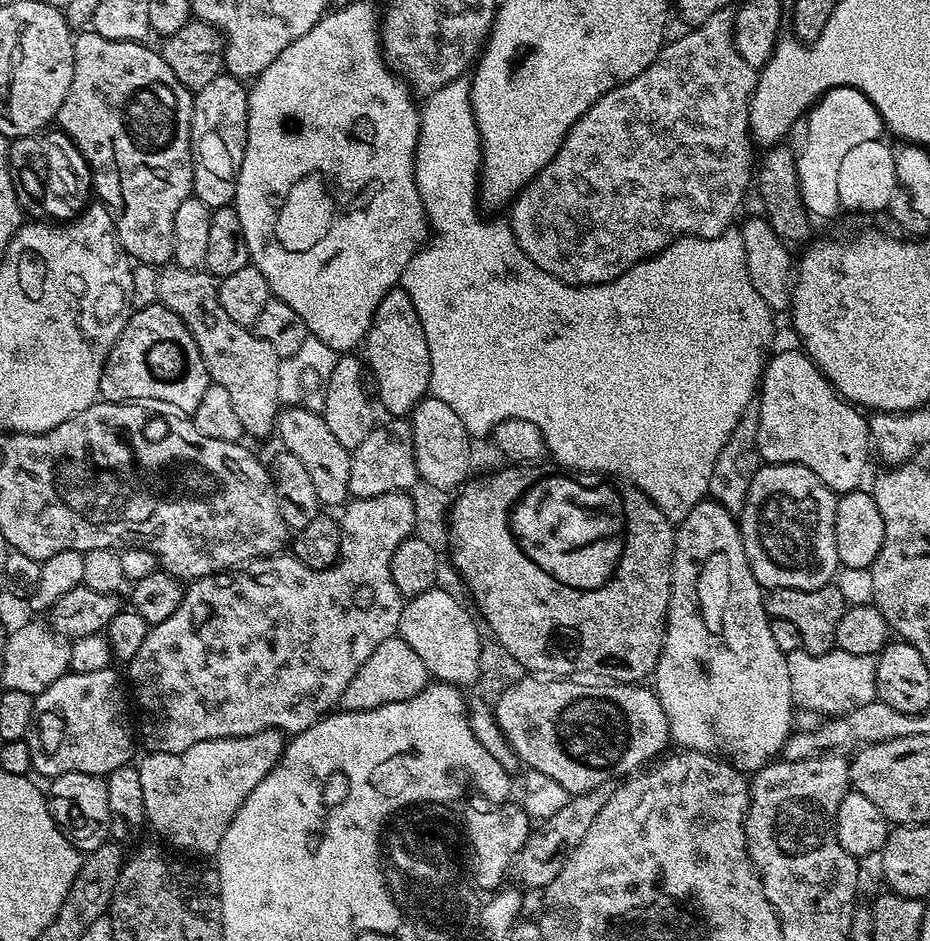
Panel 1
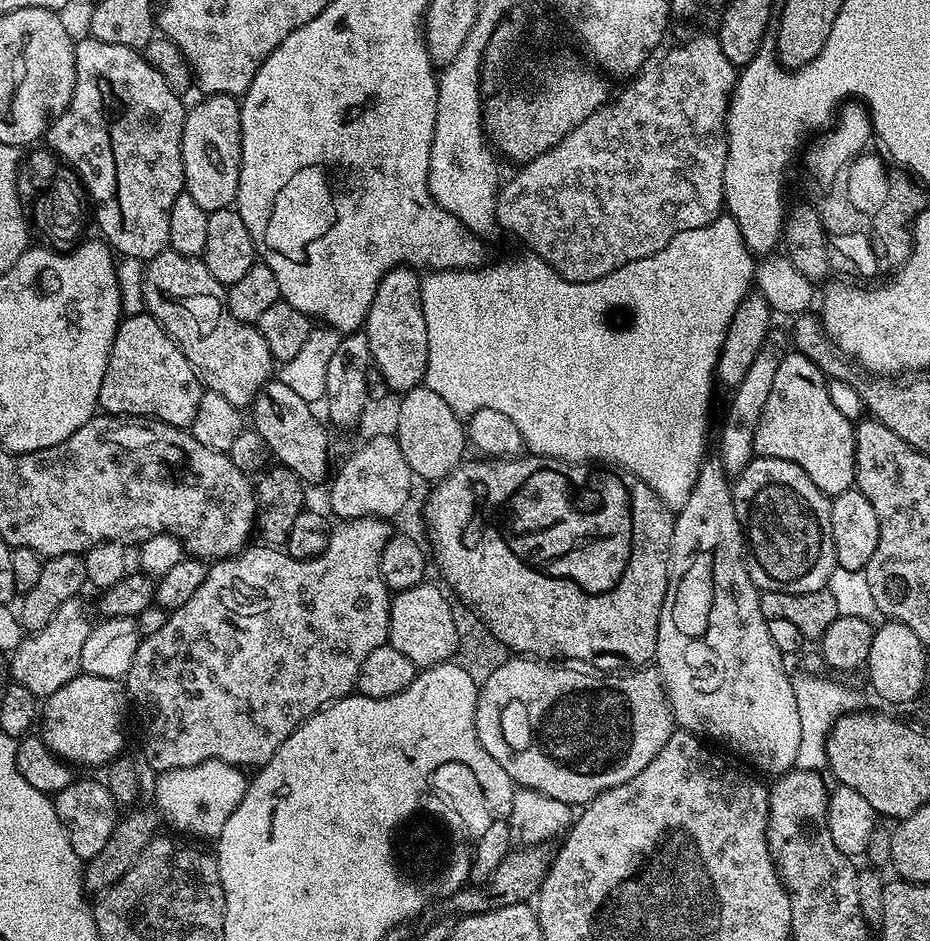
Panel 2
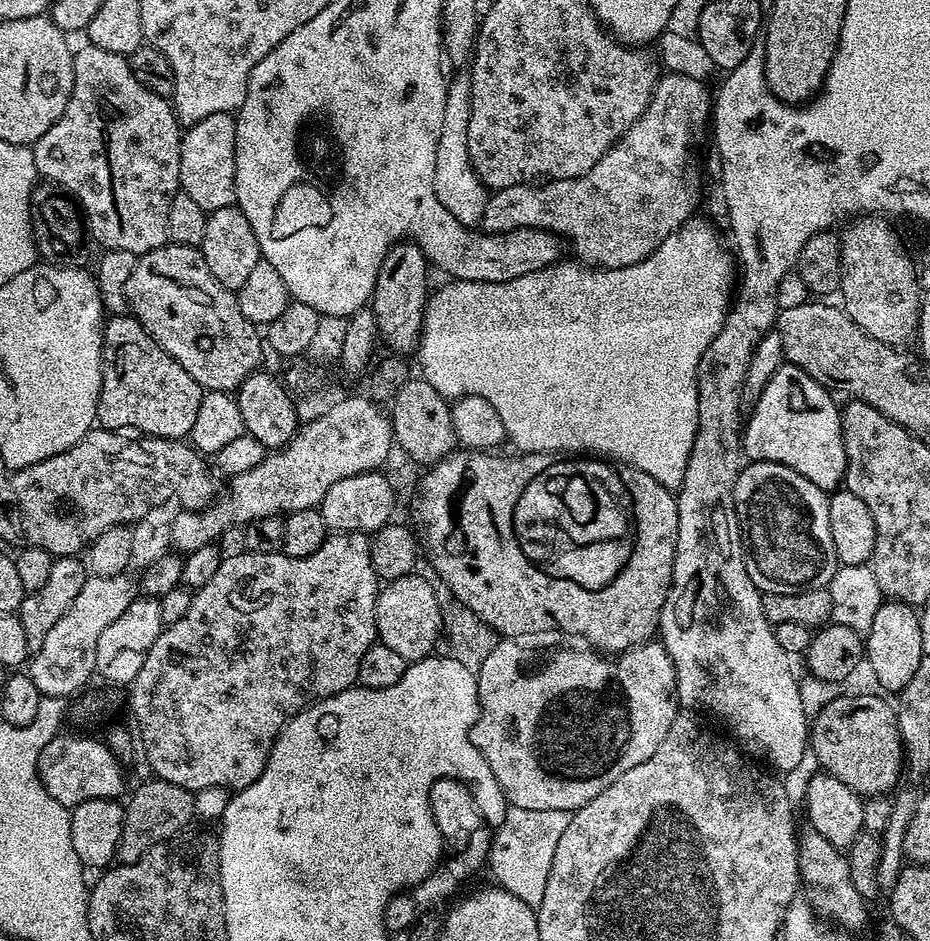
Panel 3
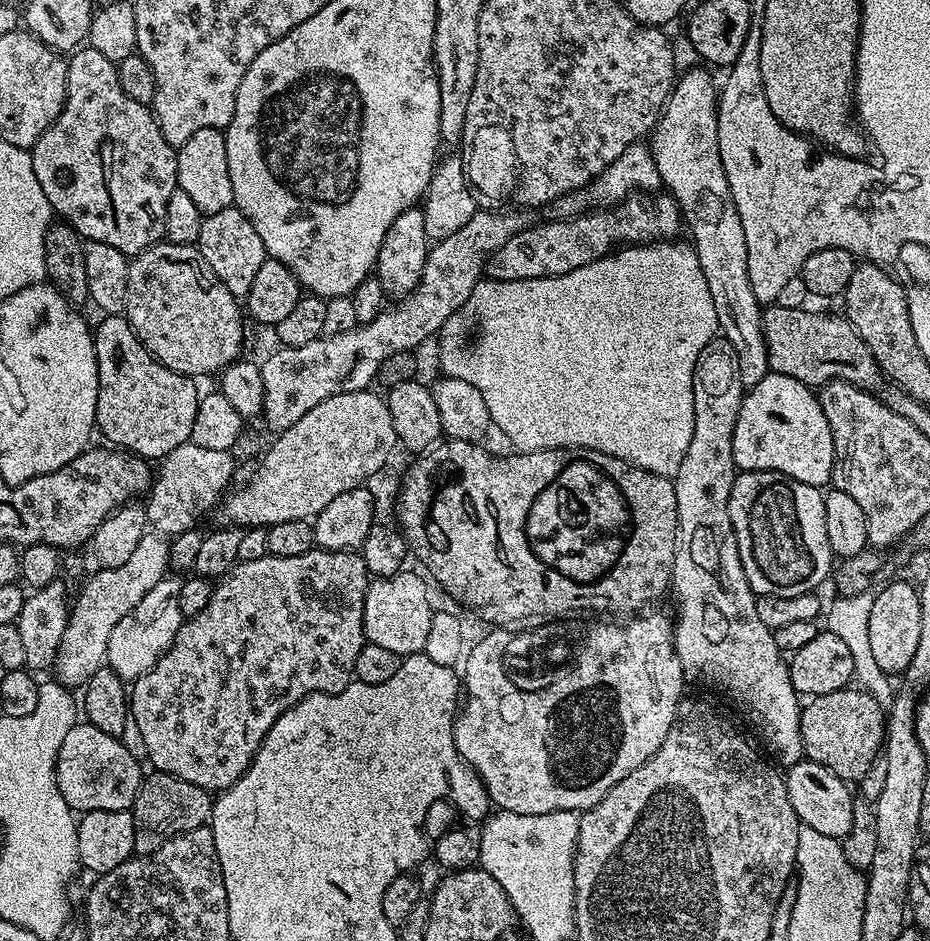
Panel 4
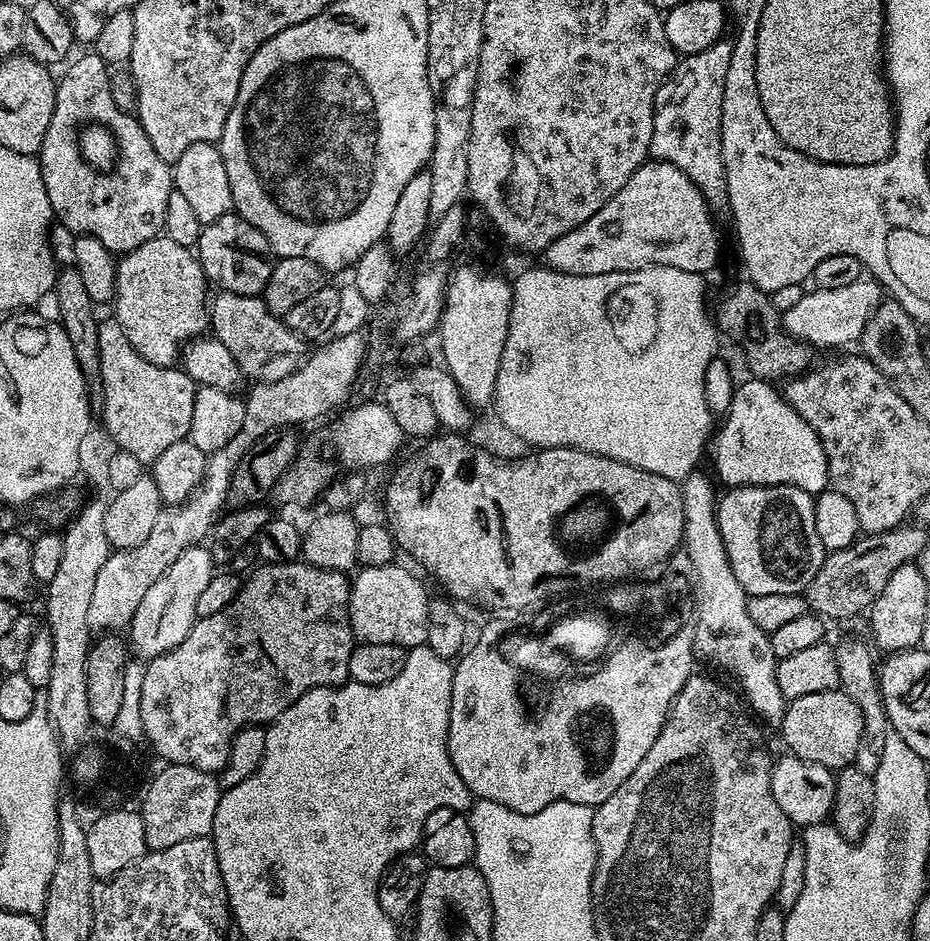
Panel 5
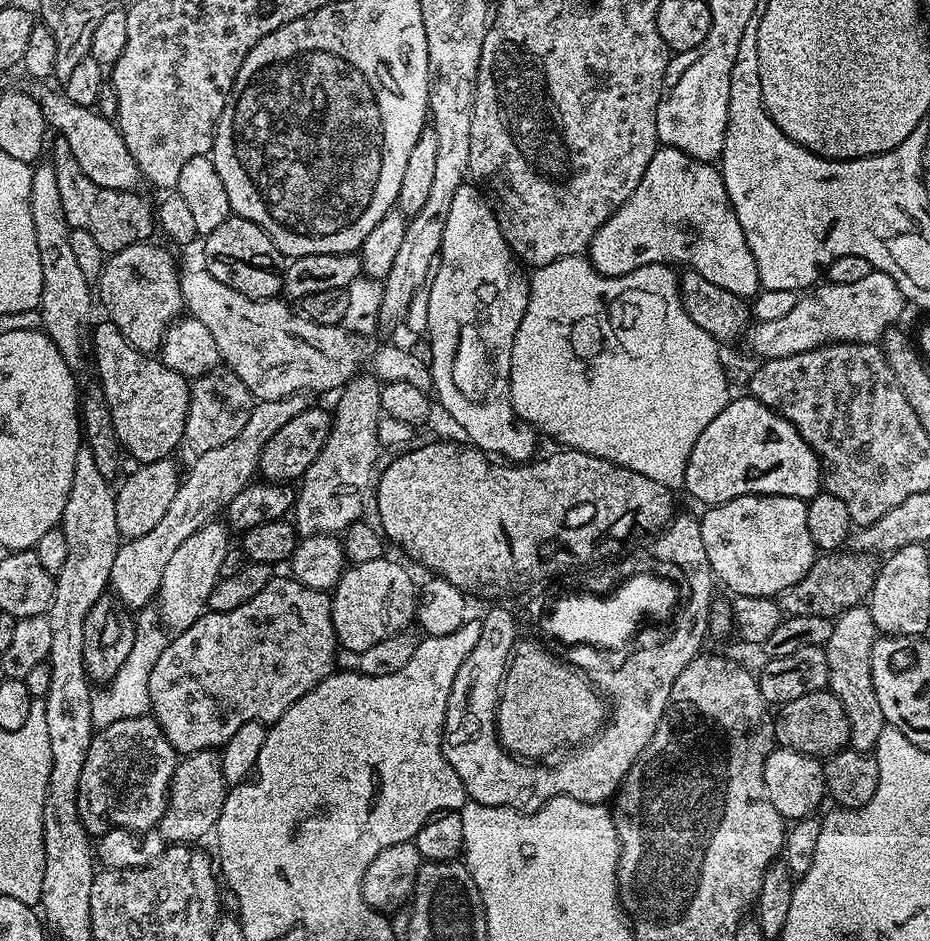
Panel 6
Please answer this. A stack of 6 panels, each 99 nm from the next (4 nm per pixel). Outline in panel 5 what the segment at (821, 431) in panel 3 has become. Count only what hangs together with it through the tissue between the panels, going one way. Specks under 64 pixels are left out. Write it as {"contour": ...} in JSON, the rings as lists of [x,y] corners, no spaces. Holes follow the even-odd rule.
{"contour":[[[748,378],[745,384],[737,383],[731,395],[732,401],[728,407],[726,415],[723,417],[724,425],[719,425],[718,431],[714,436],[714,448],[716,444],[716,472],[720,475],[719,483],[728,488],[741,488],[742,486],[766,486],[767,484],[789,484],[790,486],[798,486],[798,490],[806,490],[813,494],[819,494],[829,487],[828,483],[828,459],[826,458],[826,450],[822,446],[822,442],[818,438],[818,434],[810,426],[810,422],[806,422],[806,418],[802,418],[802,414],[798,414],[798,410],[784,399],[781,389],[775,383],[767,380],[757,380]]]}

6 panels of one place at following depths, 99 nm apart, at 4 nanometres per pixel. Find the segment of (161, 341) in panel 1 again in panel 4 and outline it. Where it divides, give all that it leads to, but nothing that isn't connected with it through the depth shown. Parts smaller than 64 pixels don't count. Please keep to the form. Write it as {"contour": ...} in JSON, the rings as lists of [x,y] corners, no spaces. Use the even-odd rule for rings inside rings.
{"contour":[[[105,315],[100,325],[95,325],[96,361],[98,362],[98,406],[96,407],[96,428],[105,436],[109,445],[143,456],[149,462],[163,461],[170,450],[177,449],[182,443],[191,441],[194,430],[194,414],[198,414],[201,393],[196,392],[197,381],[175,372],[162,362],[155,360],[146,346],[136,337],[136,331],[123,315]]]}

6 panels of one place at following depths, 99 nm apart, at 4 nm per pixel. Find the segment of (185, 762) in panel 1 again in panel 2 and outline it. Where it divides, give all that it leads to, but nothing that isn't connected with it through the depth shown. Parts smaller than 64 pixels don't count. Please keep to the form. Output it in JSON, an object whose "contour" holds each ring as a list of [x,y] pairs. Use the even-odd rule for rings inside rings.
{"contour":[[[207,760],[198,766],[161,772],[155,779],[154,804],[163,823],[188,836],[212,836],[211,838],[220,837],[222,826],[226,826],[230,814],[234,814],[242,802],[250,783],[245,769],[221,760]]]}

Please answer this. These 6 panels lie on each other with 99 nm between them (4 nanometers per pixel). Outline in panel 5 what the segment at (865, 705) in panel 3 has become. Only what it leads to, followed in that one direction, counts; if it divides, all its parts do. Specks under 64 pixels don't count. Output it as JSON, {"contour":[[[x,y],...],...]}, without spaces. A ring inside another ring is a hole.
{"contour":[[[831,688],[787,701],[778,731],[784,735],[784,744],[788,747],[785,749],[791,755],[833,770],[841,770],[849,767],[858,754],[864,732],[863,714],[843,690]]]}

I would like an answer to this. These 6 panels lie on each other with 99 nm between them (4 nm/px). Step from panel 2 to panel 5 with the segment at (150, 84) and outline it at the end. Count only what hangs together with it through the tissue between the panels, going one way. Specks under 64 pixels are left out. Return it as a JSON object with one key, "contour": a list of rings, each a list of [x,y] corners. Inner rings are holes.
{"contour":[[[89,54],[89,56],[80,56],[80,57],[78,57],[78,58],[77,58],[77,60],[76,60],[76,61],[74,61],[74,60],[75,60],[75,59],[73,59],[73,60],[72,60],[72,61],[71,61],[71,63],[69,63],[69,64],[68,64],[68,65],[67,65],[67,67],[68,67],[68,66],[69,66],[69,68],[68,68],[68,69],[66,69],[66,70],[65,70],[65,72],[64,72],[64,73],[62,73],[62,74],[61,74],[61,76],[58,76],[58,79],[57,79],[57,80],[56,80],[56,101],[55,101],[55,102],[54,102],[54,114],[53,114],[53,115],[52,115],[52,117],[51,117],[51,118],[50,118],[50,126],[46,126],[46,138],[42,138],[42,146],[41,146],[41,147],[40,147],[40,151],[39,151],[39,153],[38,153],[38,159],[39,159],[39,162],[40,162],[40,173],[41,173],[41,174],[42,174],[42,182],[43,182],[43,183],[44,183],[44,185],[45,185],[45,186],[46,186],[46,194],[47,194],[47,195],[48,195],[48,197],[49,197],[49,198],[50,198],[50,206],[51,206],[51,207],[52,207],[52,214],[53,214],[53,217],[55,217],[55,219],[56,219],[56,220],[57,220],[57,221],[59,221],[59,223],[60,223],[60,220],[61,220],[61,222],[62,222],[62,223],[64,223],[64,224],[65,224],[65,226],[66,226],[66,227],[68,227],[68,228],[69,228],[69,230],[70,230],[70,231],[72,231],[72,234],[83,234],[83,235],[86,235],[86,236],[93,236],[93,237],[94,237],[94,238],[96,238],[96,239],[97,239],[97,240],[99,240],[99,241],[100,241],[100,242],[101,242],[101,244],[102,244],[102,246],[104,246],[104,247],[106,247],[106,248],[108,248],[108,249],[109,249],[109,251],[111,251],[111,252],[112,252],[112,253],[113,253],[113,254],[123,254],[123,253],[126,253],[126,252],[129,252],[129,251],[130,251],[130,250],[134,250],[134,249],[135,249],[135,248],[137,248],[137,247],[138,247],[138,246],[142,246],[142,242],[150,242],[150,241],[151,241],[151,240],[153,240],[153,238],[155,238],[155,237],[156,237],[156,236],[159,236],[159,235],[161,235],[161,232],[162,232],[162,229],[163,229],[163,226],[164,226],[164,219],[165,219],[165,218],[166,218],[166,202],[170,202],[170,194],[171,194],[171,193],[172,193],[172,192],[173,192],[173,190],[174,190],[174,185],[173,185],[173,183],[172,183],[172,165],[171,165],[171,164],[167,164],[167,162],[166,162],[166,161],[165,161],[165,160],[163,160],[163,159],[162,159],[162,158],[158,158],[158,152],[157,152],[157,151],[156,151],[156,150],[154,150],[154,146],[150,146],[150,138],[146,138],[146,137],[145,137],[145,136],[143,136],[143,135],[141,135],[141,131],[140,131],[140,121],[139,121],[139,120],[137,120],[137,119],[136,119],[136,117],[135,117],[135,115],[133,115],[133,113],[132,113],[132,112],[123,112],[123,111],[122,111],[122,110],[121,110],[121,109],[119,109],[119,108],[118,108],[118,106],[116,106],[116,105],[115,105],[115,104],[114,104],[114,99],[113,99],[113,98],[111,98],[111,94],[110,94],[110,82],[109,82],[109,81],[108,81],[108,77],[109,77],[109,73],[110,73],[110,72],[109,72],[109,69],[108,69],[108,68],[107,68],[107,67],[106,67],[106,65],[105,65],[105,62],[104,62],[104,60],[103,60],[103,58],[101,58],[101,57],[100,57],[100,56],[97,56],[97,55],[95,55],[95,54]],[[89,124],[100,124],[100,125],[101,125],[101,126],[102,126],[102,127],[106,127],[106,128],[108,128],[108,129],[109,129],[109,131],[111,131],[111,132],[112,132],[112,135],[113,135],[113,136],[115,136],[115,139],[116,139],[116,143],[117,143],[117,145],[120,145],[120,146],[124,146],[124,143],[128,143],[128,144],[132,144],[132,143],[134,143],[134,142],[135,142],[135,140],[136,140],[136,136],[137,136],[137,140],[138,140],[138,137],[139,137],[139,136],[140,136],[140,135],[141,135],[141,136],[140,136],[140,137],[139,137],[139,140],[138,140],[138,142],[139,142],[139,143],[140,143],[140,152],[124,152],[124,151],[121,151],[121,152],[120,152],[120,153],[119,153],[119,155],[117,155],[117,157],[116,157],[116,162],[115,162],[115,167],[114,167],[114,174],[101,174],[101,173],[100,173],[100,172],[99,172],[99,171],[97,171],[97,170],[95,170],[95,169],[94,169],[94,168],[92,168],[92,167],[91,167],[91,165],[89,165],[89,164],[88,164],[88,163],[87,163],[87,161],[85,161],[85,160],[84,160],[84,158],[83,158],[83,154],[81,154],[81,153],[80,153],[80,133],[79,133],[79,132],[80,132],[80,130],[81,130],[81,129],[82,129],[82,128],[84,128],[84,126],[85,126],[85,125],[89,125]]]}

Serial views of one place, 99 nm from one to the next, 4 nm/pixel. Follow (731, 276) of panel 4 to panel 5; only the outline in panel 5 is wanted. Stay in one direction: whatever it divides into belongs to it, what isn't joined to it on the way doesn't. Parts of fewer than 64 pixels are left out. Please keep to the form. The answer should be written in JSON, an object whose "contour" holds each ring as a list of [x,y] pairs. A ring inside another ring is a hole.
{"contour":[[[728,38],[706,46],[698,54],[677,59],[676,67],[664,79],[654,106],[654,134],[650,138],[650,156],[678,166],[708,201],[709,208],[728,208],[726,166],[722,158],[722,90],[734,44]]]}

